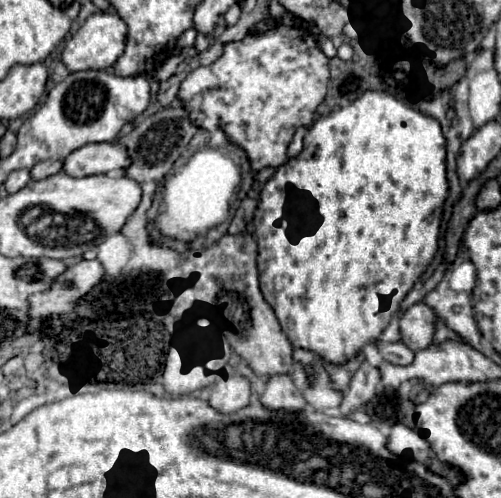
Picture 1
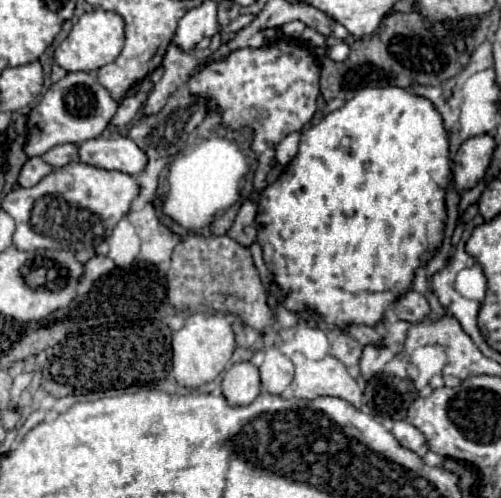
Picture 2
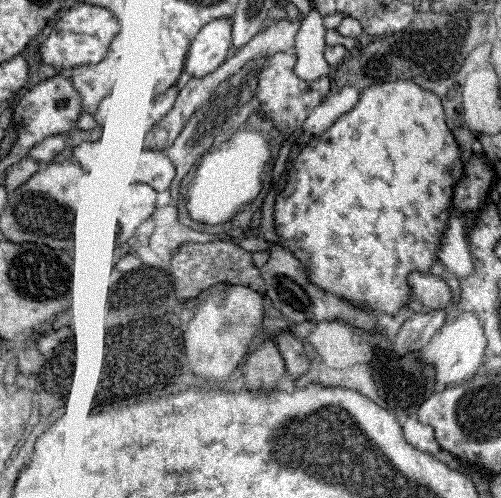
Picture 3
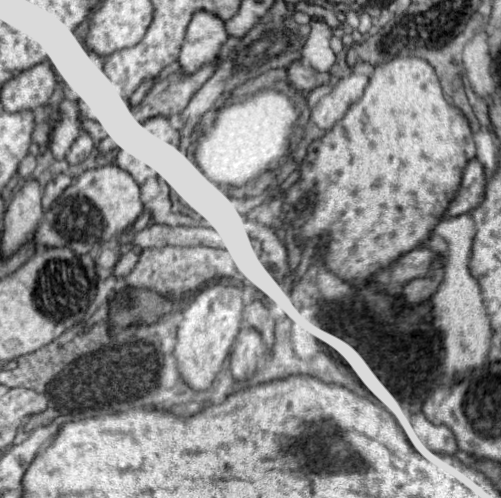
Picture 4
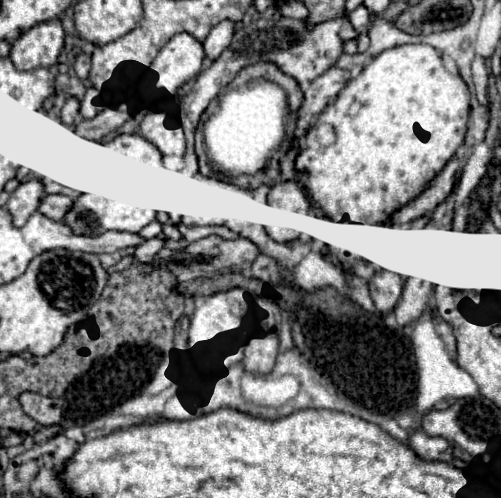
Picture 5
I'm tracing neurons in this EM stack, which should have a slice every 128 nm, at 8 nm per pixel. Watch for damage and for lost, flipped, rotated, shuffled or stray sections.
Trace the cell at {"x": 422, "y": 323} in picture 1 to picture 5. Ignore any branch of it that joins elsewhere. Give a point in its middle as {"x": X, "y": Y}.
{"x": 385, "y": 288}

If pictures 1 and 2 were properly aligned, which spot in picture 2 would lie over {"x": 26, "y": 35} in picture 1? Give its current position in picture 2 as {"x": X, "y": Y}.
{"x": 15, "y": 38}

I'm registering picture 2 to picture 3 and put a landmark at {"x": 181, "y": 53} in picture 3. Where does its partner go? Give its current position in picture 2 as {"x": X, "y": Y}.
{"x": 159, "y": 51}

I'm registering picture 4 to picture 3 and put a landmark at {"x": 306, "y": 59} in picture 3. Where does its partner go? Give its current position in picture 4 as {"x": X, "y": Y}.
{"x": 316, "y": 44}

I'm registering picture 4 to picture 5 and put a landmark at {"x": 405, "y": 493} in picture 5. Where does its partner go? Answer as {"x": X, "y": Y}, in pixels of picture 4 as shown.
{"x": 413, "y": 482}

